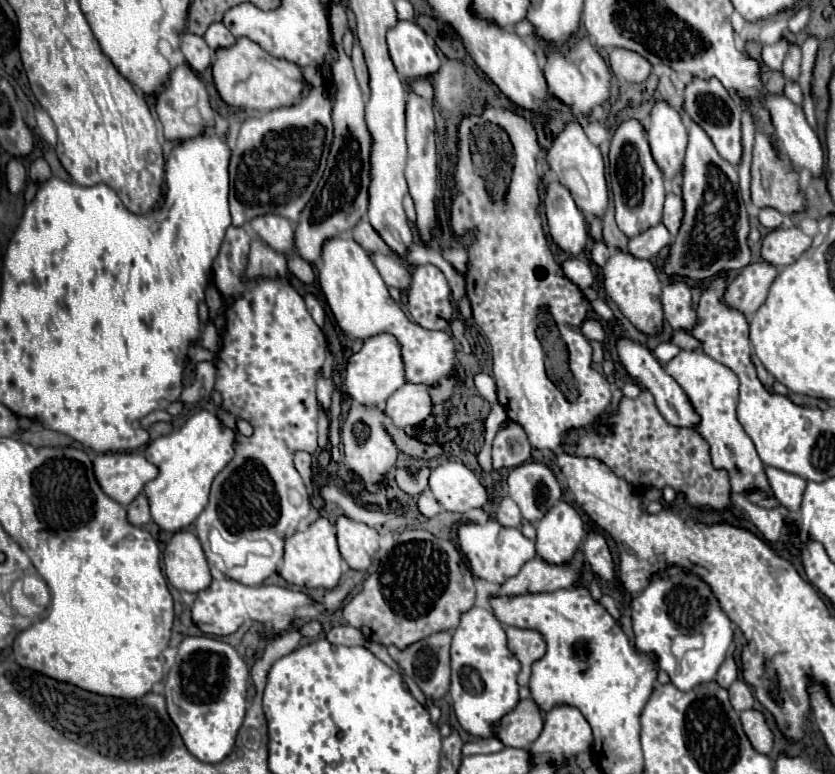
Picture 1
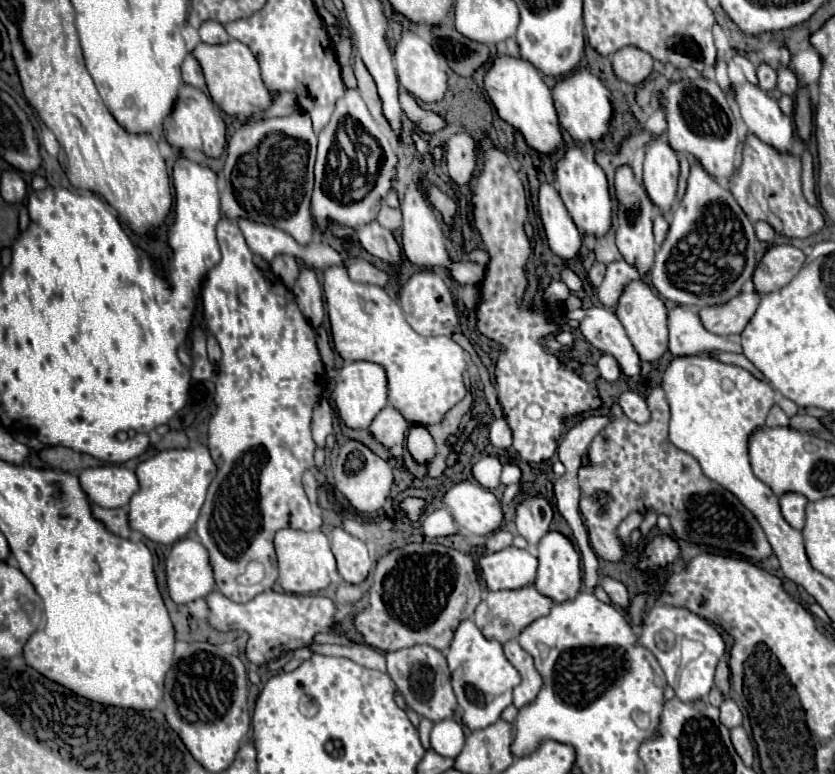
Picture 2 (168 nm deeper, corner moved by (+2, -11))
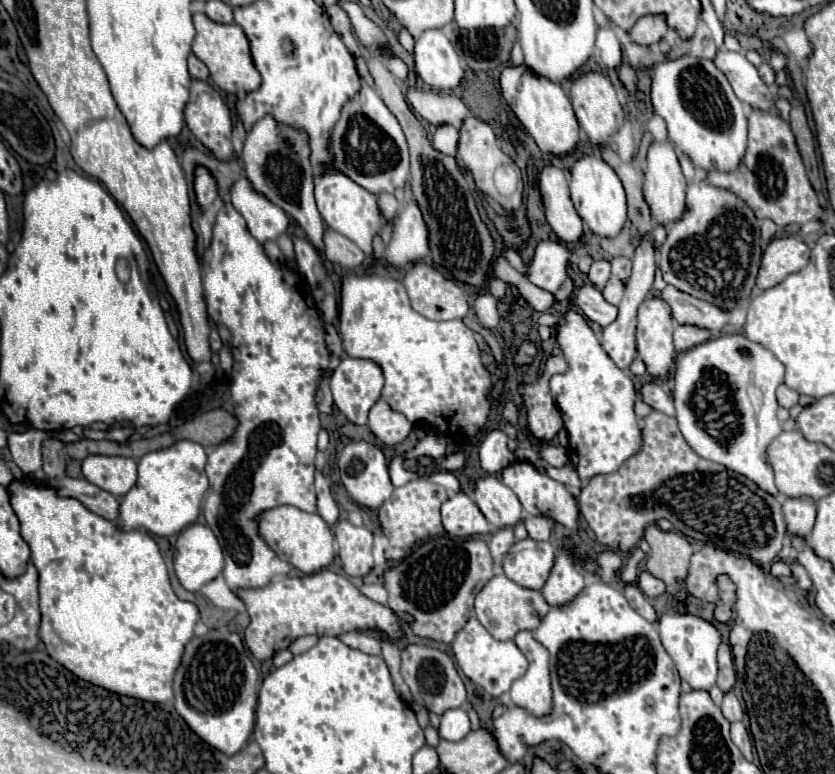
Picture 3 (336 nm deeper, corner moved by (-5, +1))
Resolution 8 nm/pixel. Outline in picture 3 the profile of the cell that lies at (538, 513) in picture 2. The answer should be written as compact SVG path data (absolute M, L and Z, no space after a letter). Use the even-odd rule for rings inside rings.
M529 517L525 527L529 537L535 541L547 541L551 537L551 521L547 517Z

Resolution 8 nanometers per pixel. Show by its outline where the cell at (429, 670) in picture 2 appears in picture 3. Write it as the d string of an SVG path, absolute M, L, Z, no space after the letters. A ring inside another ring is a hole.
M407 645L401 651L401 673L405 683L411 689L411 695L417 703L421 703L427 711L443 715L449 709L457 709L465 703L467 693L465 693L465 685L455 669L453 659L441 651L441 649L433 649L433 647L425 647L425 645Z

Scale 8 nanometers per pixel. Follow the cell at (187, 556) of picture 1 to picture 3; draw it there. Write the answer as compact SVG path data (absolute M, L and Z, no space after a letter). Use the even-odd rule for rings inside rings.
M193 523L187 529L183 529L179 533L177 547L175 547L175 573L181 585L187 591L199 591L205 583L221 575L221 571L223 571L223 551L219 547L215 533L211 533L211 529L201 523Z

